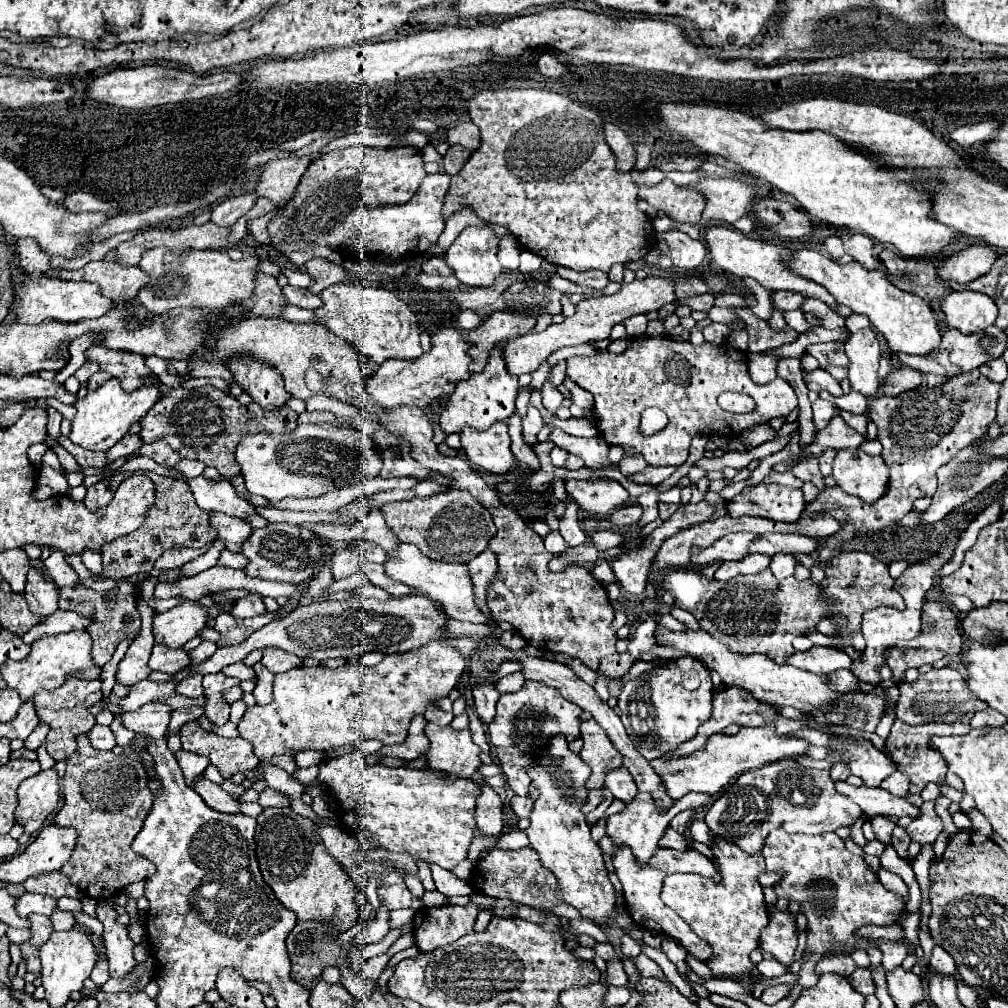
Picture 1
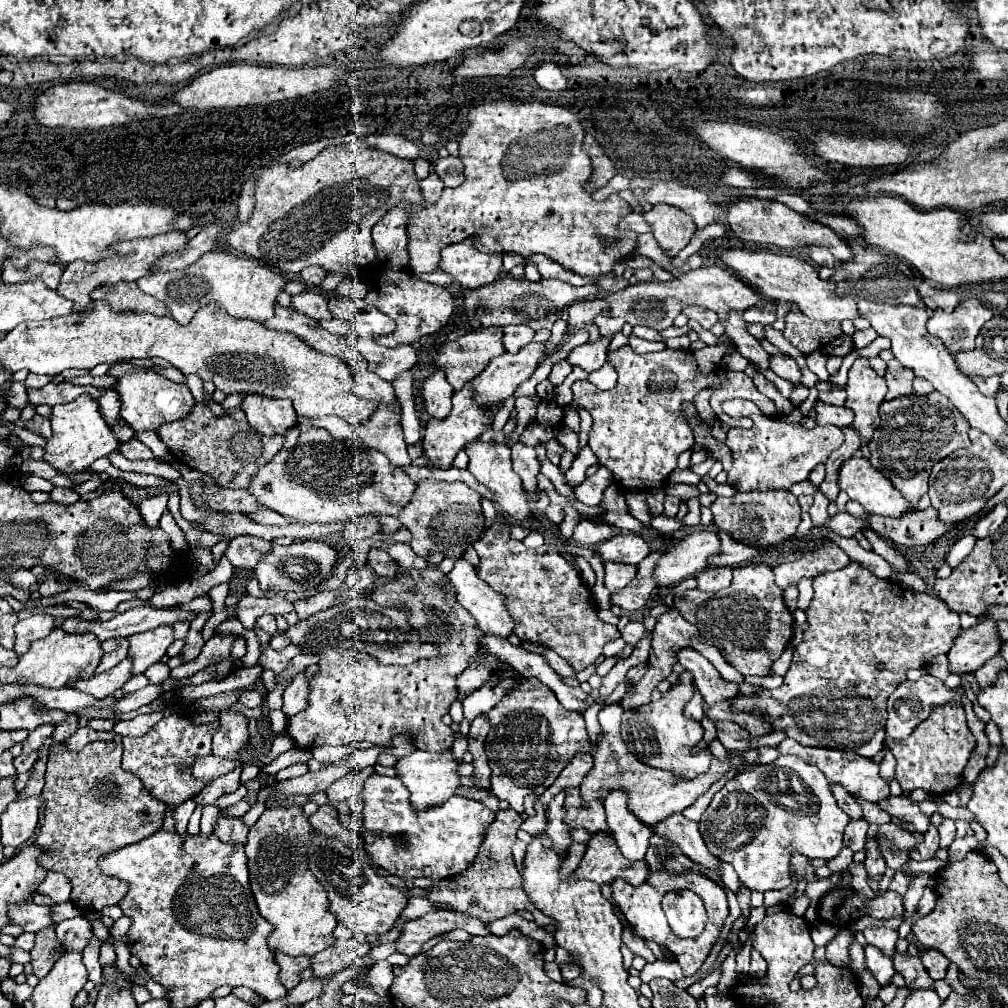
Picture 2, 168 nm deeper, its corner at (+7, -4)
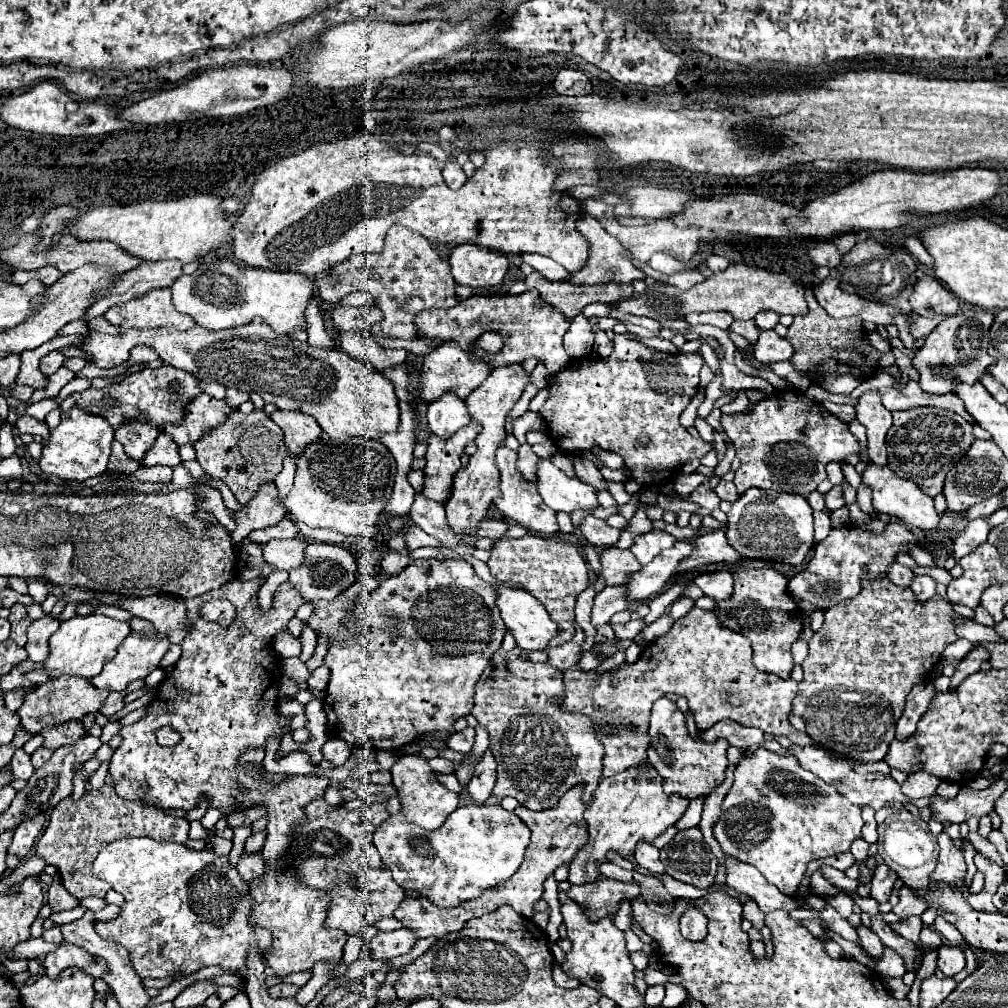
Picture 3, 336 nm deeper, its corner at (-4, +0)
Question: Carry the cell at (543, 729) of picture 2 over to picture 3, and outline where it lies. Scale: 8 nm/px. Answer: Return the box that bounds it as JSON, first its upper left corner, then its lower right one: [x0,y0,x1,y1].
[471,650,603,810]

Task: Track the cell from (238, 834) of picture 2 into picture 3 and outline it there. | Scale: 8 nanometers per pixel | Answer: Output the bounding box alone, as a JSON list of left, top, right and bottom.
[237,850,265,882]

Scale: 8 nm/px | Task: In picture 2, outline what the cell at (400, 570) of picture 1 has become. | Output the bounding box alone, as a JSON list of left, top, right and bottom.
[448,558,514,638]

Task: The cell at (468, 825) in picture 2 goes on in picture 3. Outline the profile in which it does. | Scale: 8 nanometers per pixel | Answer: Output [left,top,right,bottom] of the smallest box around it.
[373,804,529,906]

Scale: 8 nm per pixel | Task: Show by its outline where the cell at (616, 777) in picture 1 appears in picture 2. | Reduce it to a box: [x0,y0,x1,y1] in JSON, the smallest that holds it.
[604,794,652,860]

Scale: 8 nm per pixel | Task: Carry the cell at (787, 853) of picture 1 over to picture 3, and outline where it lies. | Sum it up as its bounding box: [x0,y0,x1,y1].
[895,886,927,920]

